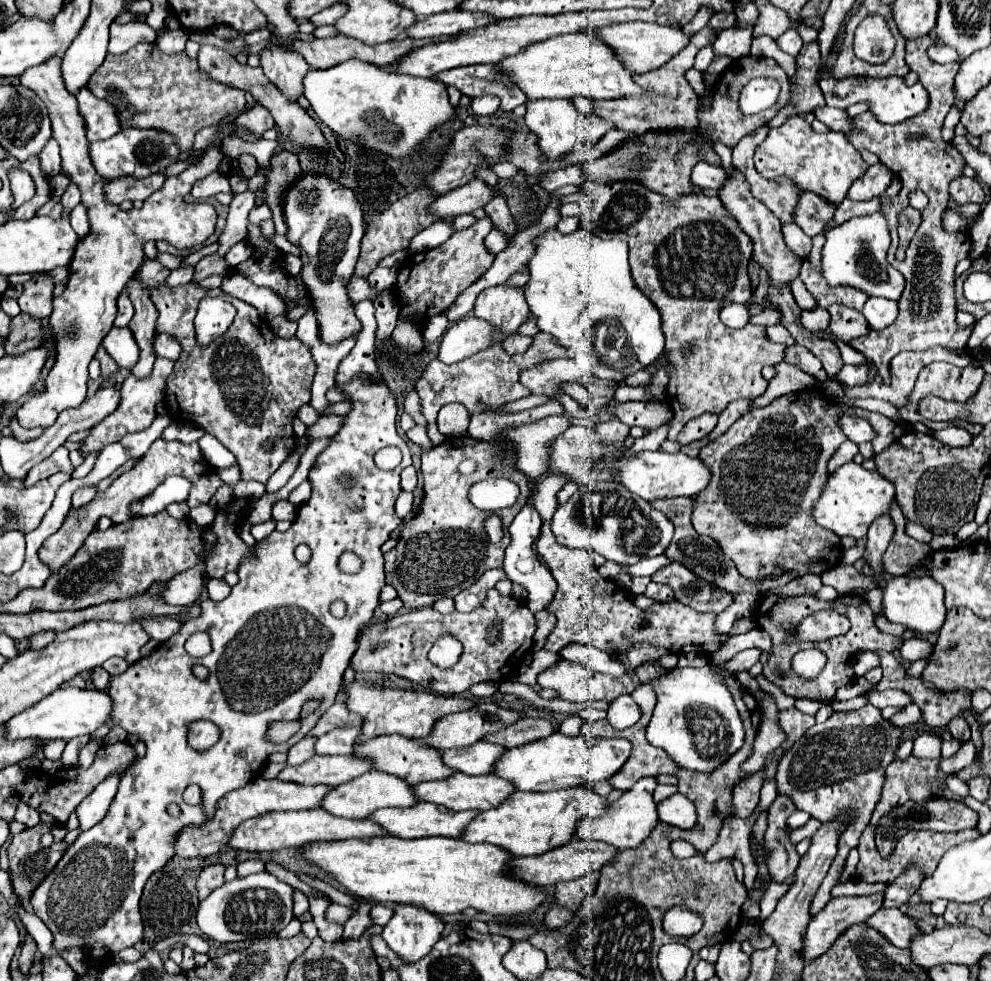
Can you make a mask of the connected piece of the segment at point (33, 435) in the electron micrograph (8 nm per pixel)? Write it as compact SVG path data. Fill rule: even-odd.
M13 417L9 419L9 429L13 431L13 435L17 437L17 440L19 441L31 441L33 439L37 439L41 433L43 433L43 429L23 429Z

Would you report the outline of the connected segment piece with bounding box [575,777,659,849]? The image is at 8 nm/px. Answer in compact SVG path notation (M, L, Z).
M645 777L639 779L629 791L625 791L617 801L609 803L607 811L595 819L587 817L581 819L577 823L577 831L575 837L583 839L583 841L603 841L613 845L615 849L629 849L629 847L637 847L639 843L643 843L643 839L649 837L649 833L653 831L653 827L657 825L657 809L655 809L655 801L653 801L653 789L657 787L657 781L653 777Z

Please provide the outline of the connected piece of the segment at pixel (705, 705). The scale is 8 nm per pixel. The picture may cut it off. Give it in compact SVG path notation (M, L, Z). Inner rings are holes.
M745 649L721 665L673 669L651 681L649 685L657 693L657 705L647 727L647 741L661 747L683 769L711 773L715 767L723 765L735 751L739 751L739 747L743 747L745 731L733 695L721 673L737 675L747 671L759 661L759 655L759 649Z

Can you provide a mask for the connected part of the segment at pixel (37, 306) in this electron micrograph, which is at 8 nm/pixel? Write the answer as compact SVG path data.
M39 273L29 283L25 283L25 291L19 297L19 307L23 313L29 313L35 319L45 319L51 315L53 301L53 281L51 277Z

